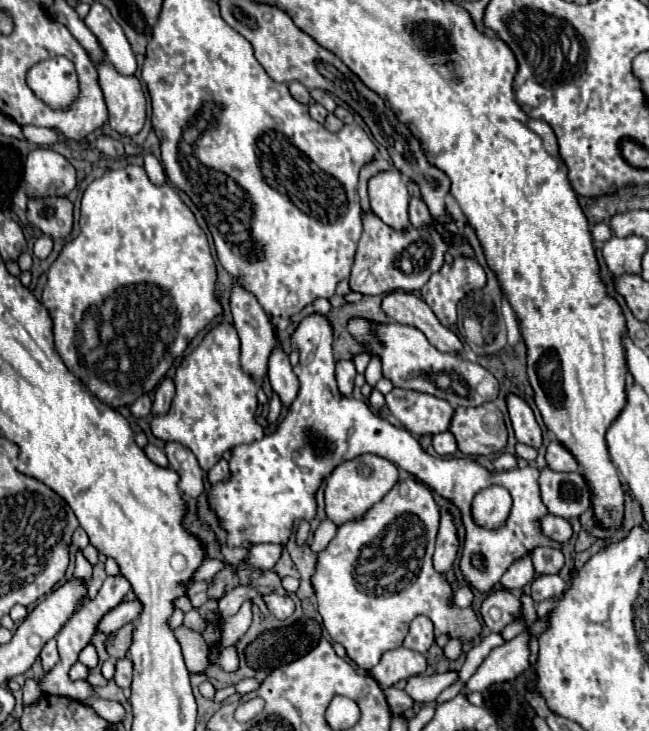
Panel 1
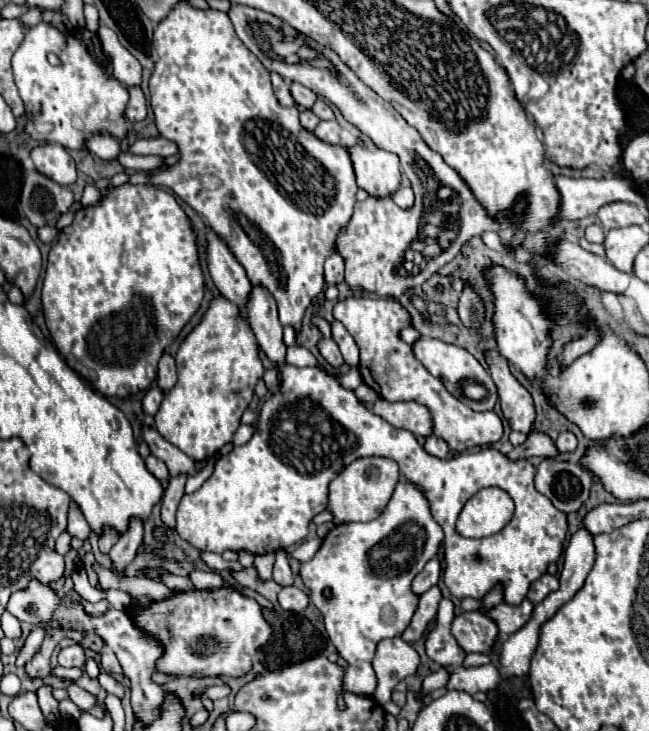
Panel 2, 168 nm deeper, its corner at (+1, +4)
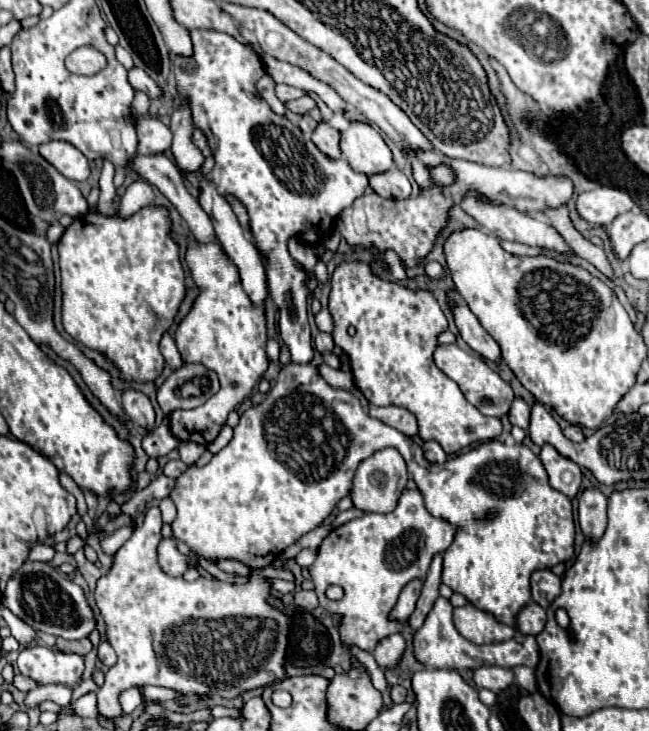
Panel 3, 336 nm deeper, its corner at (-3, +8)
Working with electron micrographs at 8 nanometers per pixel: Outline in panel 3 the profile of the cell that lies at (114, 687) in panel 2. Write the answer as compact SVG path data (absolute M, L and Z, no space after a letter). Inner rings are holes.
M131 687L131 689L123 691L123 693L121 693L121 697L119 697L119 701L121 701L123 713L133 713L133 711L143 703L141 693L137 691L137 687Z

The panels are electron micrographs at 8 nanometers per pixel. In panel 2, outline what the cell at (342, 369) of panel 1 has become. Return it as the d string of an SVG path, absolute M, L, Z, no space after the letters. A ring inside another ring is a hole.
M321 339L319 341L319 351L333 369L339 369L341 365L345 365L343 355L341 355L341 351L339 351L339 347L337 347L337 343L333 339Z

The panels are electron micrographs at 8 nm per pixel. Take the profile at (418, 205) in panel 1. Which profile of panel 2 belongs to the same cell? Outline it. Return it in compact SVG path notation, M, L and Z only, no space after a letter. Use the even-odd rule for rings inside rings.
M401 187L401 189L393 195L393 201L395 201L401 209L411 209L411 205L415 203L415 197L413 197L411 187Z

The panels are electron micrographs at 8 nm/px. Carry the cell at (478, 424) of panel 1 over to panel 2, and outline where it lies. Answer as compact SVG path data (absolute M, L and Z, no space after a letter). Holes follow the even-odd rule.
M349 297L339 301L333 309L337 321L341 321L347 331L353 335L361 349L359 371L363 381L387 401L417 401L429 407L433 415L435 429L433 433L449 443L451 451L463 453L473 447L493 445L503 435L503 423L495 411L473 411L467 409L459 399L455 399L439 379L435 379L413 355L411 345L399 339L399 329L409 325L409 313L389 299L371 299L371 297Z

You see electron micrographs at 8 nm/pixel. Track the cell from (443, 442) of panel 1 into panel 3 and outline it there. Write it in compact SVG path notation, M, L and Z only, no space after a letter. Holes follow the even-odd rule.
M427 441L423 445L423 453L425 453L427 461L431 461L431 463L443 463L447 459L445 451L441 449L441 445L437 441Z

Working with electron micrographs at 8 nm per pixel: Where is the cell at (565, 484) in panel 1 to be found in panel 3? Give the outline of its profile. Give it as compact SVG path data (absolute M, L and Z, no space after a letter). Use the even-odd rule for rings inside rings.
M543 445L539 453L547 473L551 487L565 493L569 499L573 499L581 489L581 469L571 459L563 457L553 445Z

